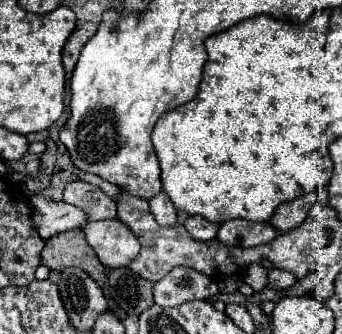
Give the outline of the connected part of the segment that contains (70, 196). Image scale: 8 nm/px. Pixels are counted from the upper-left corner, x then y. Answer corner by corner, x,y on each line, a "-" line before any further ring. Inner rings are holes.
86,181
68,183
64,189
64,201
80,207
88,215
88,221
116,217
116,201

